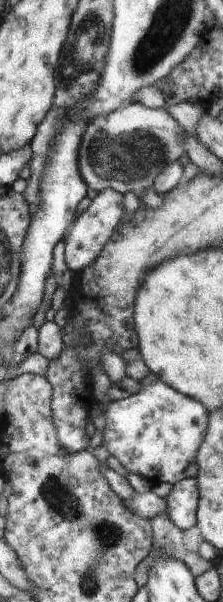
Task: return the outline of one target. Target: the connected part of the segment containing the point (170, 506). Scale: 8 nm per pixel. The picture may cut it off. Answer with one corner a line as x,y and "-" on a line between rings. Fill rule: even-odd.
194,477
180,480
165,497
168,517
183,531
197,525
198,500
202,497
198,484

